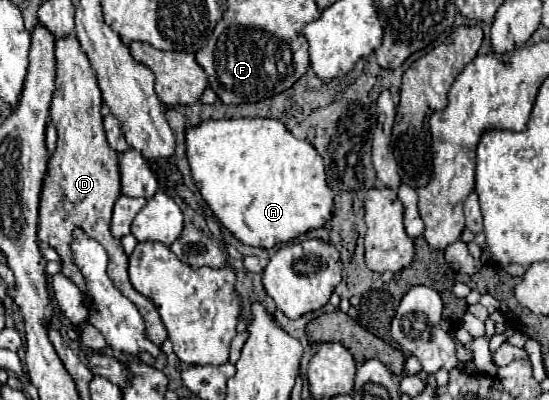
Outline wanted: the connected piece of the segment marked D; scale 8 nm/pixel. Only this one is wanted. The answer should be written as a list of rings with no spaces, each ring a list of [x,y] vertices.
[[[74,35],[56,39],[56,91],[50,107],[50,121],[58,131],[58,145],[48,161],[48,175],[44,179],[44,189],[40,197],[40,225],[38,241],[48,243],[62,257],[62,273],[70,277],[86,295],[86,283],[78,267],[70,257],[72,231],[82,227],[92,239],[96,239],[108,253],[108,275],[114,285],[140,309],[146,321],[146,335],[150,341],[160,345],[166,339],[166,327],[150,299],[140,295],[128,279],[128,257],[116,237],[112,237],[108,227],[108,217],[112,207],[120,197],[120,173],[118,173],[118,153],[110,149],[106,133],[102,127],[102,95],[96,83],[96,75],[88,63],[88,57],[80,49]]]

